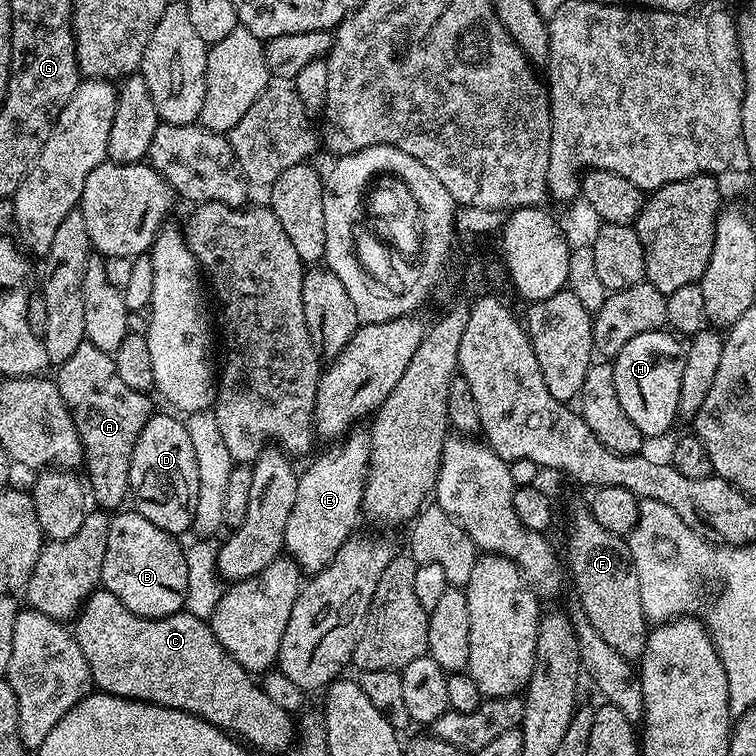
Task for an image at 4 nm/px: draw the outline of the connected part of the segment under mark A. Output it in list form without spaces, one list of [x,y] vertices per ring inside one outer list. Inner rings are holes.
[[[85,342],[74,350],[66,362],[58,365],[54,379],[66,406],[72,415],[78,438],[84,447],[83,467],[88,468],[86,484],[90,496],[104,510],[116,510],[129,499],[130,458],[138,442],[138,434],[154,414],[152,396],[146,392],[130,390],[116,369],[113,353],[98,350],[98,346]]]

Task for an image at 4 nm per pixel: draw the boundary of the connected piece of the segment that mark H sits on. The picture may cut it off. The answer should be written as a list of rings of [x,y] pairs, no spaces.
[[[661,330],[658,332],[647,332],[646,334],[638,334],[638,338],[630,338],[630,342],[626,342],[626,346],[622,346],[622,350],[614,357],[612,369],[614,370],[614,386],[618,390],[618,402],[622,402],[622,410],[626,410],[626,414],[630,417],[630,422],[634,422],[634,426],[638,426],[638,430],[646,438],[652,436],[660,436],[663,432],[668,432],[672,428],[672,423],[677,423],[678,420],[678,390],[682,386],[682,366],[684,365],[685,349],[680,348],[681,341],[677,339],[671,331]]]

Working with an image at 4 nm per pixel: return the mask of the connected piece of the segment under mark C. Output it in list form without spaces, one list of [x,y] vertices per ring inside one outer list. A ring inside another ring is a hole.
[[[97,590],[85,600],[75,617],[74,635],[86,662],[90,666],[92,683],[99,691],[127,700],[145,700],[163,708],[173,708],[191,716],[202,718],[221,730],[239,738],[253,749],[264,752],[284,752],[291,749],[297,739],[293,713],[282,710],[270,699],[257,677],[247,672],[214,638],[211,623],[194,618],[183,610],[172,616],[159,616],[150,620],[130,611],[113,592]]]

